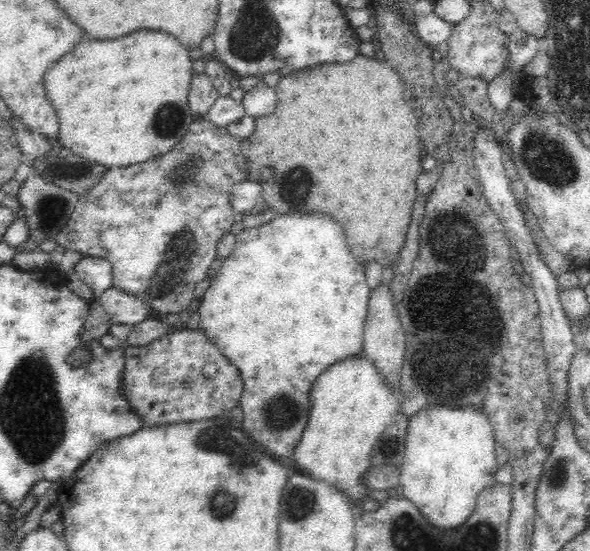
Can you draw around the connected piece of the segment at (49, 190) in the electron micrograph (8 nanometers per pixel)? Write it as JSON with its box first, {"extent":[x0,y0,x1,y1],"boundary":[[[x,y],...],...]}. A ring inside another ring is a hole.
{"extent":[17,174,78,248],"boundary":[[[33,174],[20,184],[17,200],[20,210],[23,210],[22,218],[25,219],[29,229],[28,238],[33,240],[37,248],[39,248],[46,240],[57,243],[57,236],[61,234],[67,220],[72,216],[73,208],[78,202],[78,196],[69,190],[52,184],[42,175]]]}

